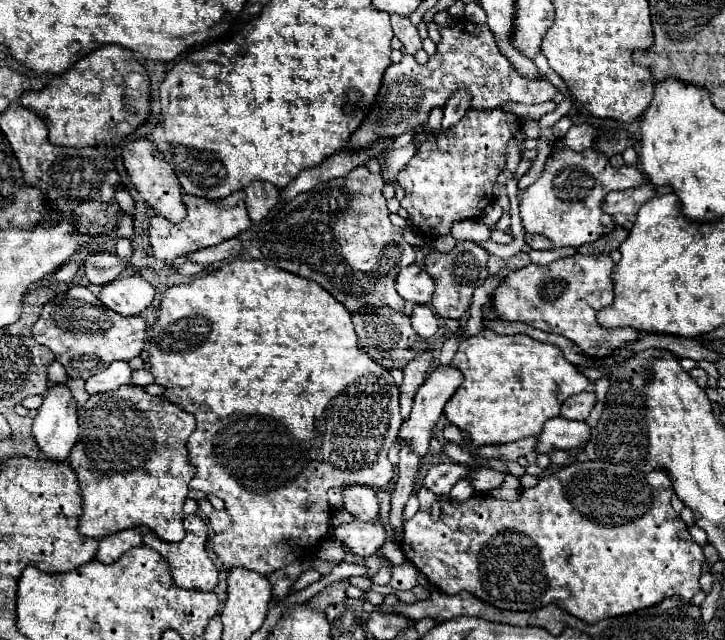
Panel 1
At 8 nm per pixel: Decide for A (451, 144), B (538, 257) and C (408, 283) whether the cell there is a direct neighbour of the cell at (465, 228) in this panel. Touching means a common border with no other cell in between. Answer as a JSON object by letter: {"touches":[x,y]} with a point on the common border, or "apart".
{"A":{"touches":[461,220]},"B":"apart","C":"apart"}

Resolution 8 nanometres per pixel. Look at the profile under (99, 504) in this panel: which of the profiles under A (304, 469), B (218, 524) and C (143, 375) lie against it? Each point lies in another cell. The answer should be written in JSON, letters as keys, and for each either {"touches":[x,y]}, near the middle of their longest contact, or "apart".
{"A":{"touches":[188,437]},"B":"apart","C":{"touches":[136,385]}}

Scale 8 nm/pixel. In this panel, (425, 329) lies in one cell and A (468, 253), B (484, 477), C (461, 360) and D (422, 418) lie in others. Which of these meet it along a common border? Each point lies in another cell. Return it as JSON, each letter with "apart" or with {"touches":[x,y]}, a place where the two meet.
{"A":{"touches":[434,313]},"B":"apart","C":"apart","D":"apart"}

